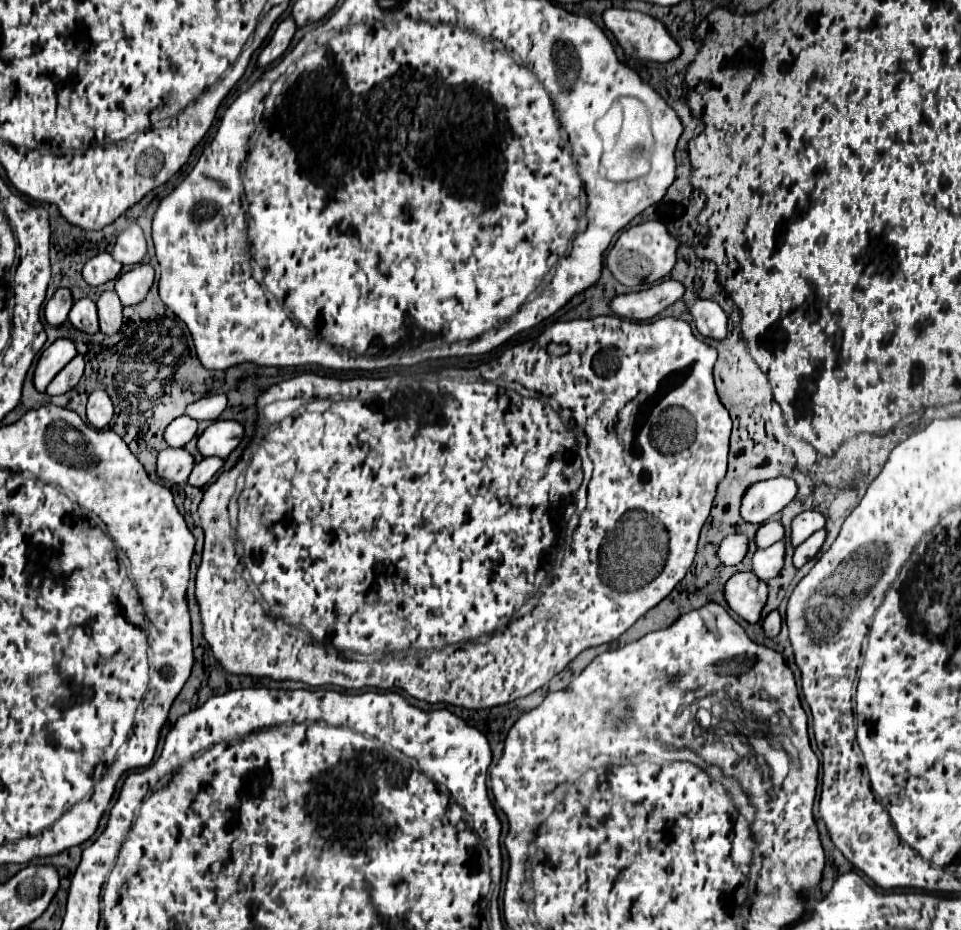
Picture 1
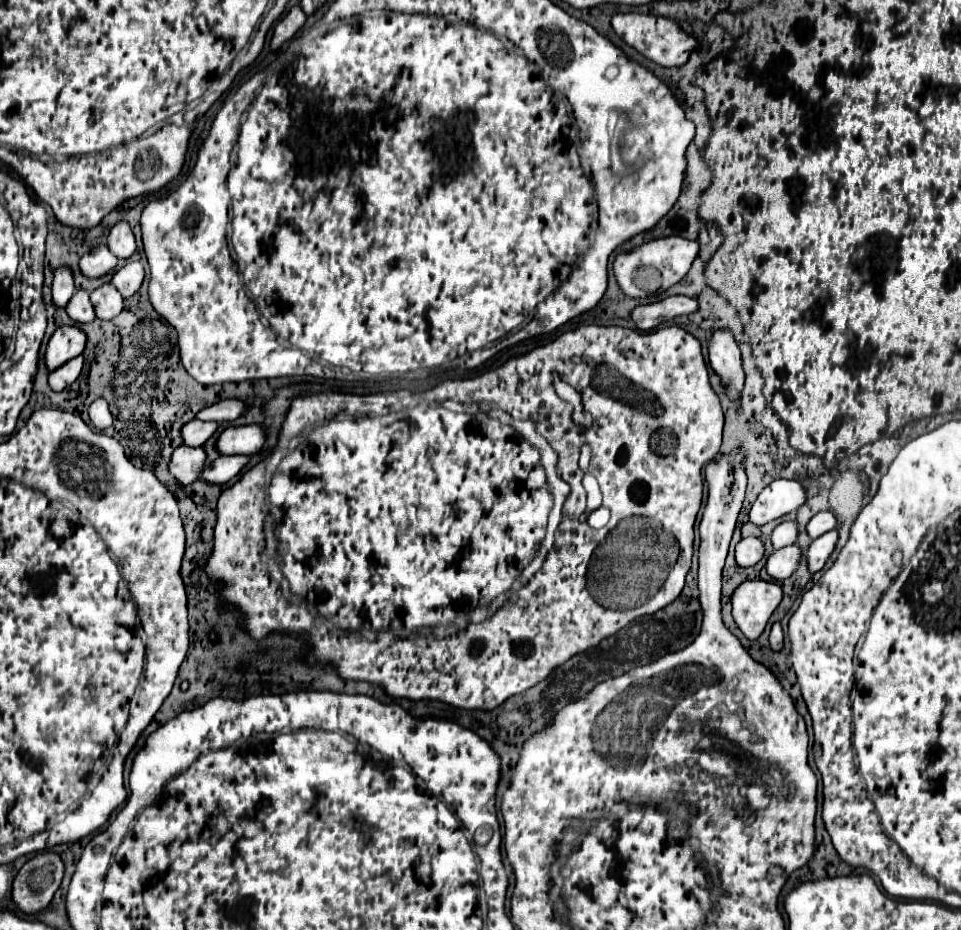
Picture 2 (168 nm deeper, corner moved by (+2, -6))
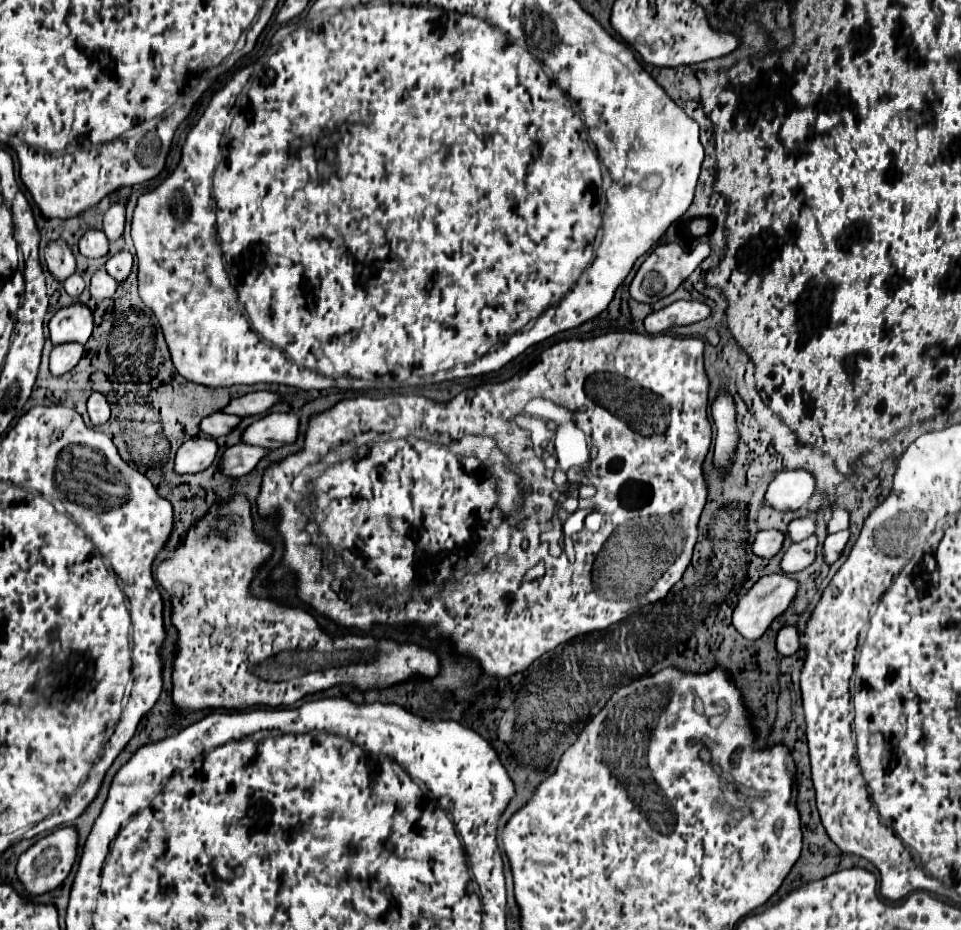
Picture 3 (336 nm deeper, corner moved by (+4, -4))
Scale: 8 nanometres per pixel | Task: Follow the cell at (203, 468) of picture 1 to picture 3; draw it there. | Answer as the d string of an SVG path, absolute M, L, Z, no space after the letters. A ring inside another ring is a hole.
M236 443L222 453L220 473L228 477L242 477L250 473L266 453L268 449L246 445L246 443Z

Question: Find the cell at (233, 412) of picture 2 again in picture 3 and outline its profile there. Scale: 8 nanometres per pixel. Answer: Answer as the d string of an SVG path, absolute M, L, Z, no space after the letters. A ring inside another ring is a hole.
M254 391L254 393L232 399L232 403L228 403L222 411L224 413L234 413L238 417L250 417L250 415L260 415L260 413L268 411L278 401L280 401L280 397L276 393Z

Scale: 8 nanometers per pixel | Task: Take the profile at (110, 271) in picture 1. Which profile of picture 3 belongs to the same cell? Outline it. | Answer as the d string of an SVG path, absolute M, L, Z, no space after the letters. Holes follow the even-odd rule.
M88 231L82 239L80 239L80 253L84 257L90 259L100 259L104 255L108 255L108 239L104 235L104 231Z

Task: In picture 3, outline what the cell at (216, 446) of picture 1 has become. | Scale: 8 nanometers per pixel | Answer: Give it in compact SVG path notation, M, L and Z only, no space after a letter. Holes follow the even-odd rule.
M268 413L242 431L242 443L276 449L294 443L298 437L298 417L294 413Z

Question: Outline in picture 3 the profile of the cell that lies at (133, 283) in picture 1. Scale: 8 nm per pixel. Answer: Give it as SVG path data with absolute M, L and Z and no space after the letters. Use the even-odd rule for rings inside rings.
M124 249L124 251L116 253L114 257L110 257L106 261L106 271L110 273L110 277L116 279L116 283L126 281L130 271L132 271L132 255L130 255L130 251Z

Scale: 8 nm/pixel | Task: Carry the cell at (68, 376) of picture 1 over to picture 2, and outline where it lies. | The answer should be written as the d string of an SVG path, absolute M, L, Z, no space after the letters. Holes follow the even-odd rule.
M78 355L78 357L72 357L68 363L60 365L56 371L52 371L48 377L52 391L64 391L68 385L72 385L82 371L82 361L84 361L82 355Z

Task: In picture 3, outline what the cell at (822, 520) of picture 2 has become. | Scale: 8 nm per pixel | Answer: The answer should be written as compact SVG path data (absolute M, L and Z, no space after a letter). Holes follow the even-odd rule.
M832 509L832 517L826 519L826 531L828 533L838 533L848 529L848 511L844 509Z

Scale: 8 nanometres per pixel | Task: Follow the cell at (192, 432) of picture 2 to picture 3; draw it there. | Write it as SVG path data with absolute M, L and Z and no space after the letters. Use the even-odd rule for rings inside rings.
M216 411L212 415L206 415L202 421L200 421L200 431L212 439L216 437L222 437L226 435L228 431L232 431L236 425L240 423L240 417L236 415L226 415L222 411Z

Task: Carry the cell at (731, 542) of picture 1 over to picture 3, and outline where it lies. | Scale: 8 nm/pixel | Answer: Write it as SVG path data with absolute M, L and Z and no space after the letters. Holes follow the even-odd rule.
M774 529L758 531L754 541L750 543L750 549L752 549L754 555L770 559L770 557L774 557L780 551L782 541L784 541L784 533L780 533L780 531L774 531Z

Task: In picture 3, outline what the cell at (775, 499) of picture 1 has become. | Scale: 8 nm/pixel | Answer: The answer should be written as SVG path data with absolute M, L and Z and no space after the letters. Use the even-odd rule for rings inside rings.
M804 469L780 471L768 485L764 503L778 511L796 511L814 495L814 477Z

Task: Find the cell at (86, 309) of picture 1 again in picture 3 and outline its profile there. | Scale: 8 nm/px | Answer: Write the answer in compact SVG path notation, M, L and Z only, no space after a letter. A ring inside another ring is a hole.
M78 273L72 275L72 277L68 277L62 285L64 285L64 289L66 289L66 293L68 293L70 297L80 297L82 291L84 291L84 279L82 279Z

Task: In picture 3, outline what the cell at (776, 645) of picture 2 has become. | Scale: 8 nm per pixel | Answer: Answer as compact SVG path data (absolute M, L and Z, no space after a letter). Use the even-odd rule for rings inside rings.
M784 625L776 635L776 649L780 655L794 655L798 649L798 629Z

